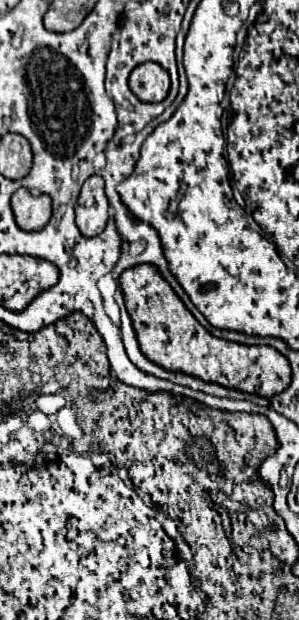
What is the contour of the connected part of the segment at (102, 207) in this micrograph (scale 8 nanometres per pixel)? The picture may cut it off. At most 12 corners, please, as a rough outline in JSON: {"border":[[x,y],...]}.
{"border":[[90,176],[76,202],[76,226],[96,236],[108,222],[102,176]]}

